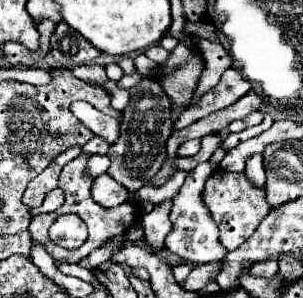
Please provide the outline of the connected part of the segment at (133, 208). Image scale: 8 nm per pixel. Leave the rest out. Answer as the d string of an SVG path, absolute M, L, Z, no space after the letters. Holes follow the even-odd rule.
M80 154L78 158L74 158L72 162L68 162L64 168L62 168L62 174L60 174L60 188L64 190L64 204L54 210L54 212L48 212L48 214L40 214L40 216L34 216L28 230L32 234L32 240L34 242L42 242L46 246L46 250L50 252L50 256L56 260L56 262L80 262L84 256L88 256L90 252L102 248L108 240L112 240L114 236L118 234L124 234L130 226L136 224L136 216L138 216L138 206L134 202L124 202L120 206L114 206L114 208L102 208L100 204L96 204L90 196L90 186L92 186L92 178L86 176L86 162L88 162L88 154ZM60 214L78 214L86 226L88 226L88 242L84 242L80 248L76 250L66 250L58 244L54 244L50 238L48 238L48 228L52 226L52 222L60 216Z

